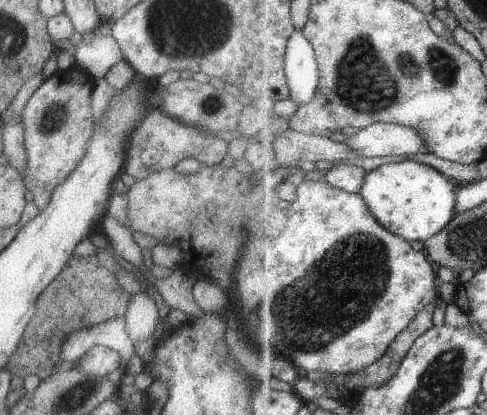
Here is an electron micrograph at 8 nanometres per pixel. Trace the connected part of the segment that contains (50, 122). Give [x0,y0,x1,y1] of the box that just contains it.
[21,69,93,210]

